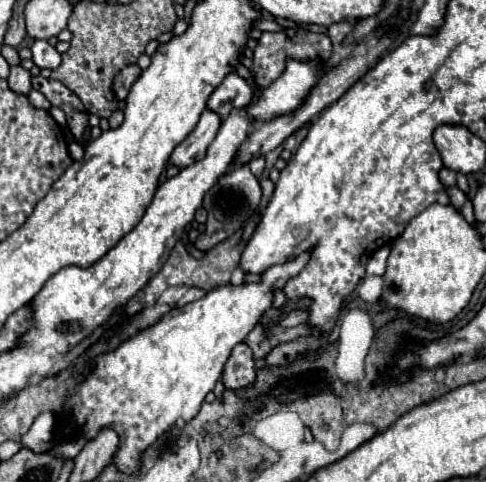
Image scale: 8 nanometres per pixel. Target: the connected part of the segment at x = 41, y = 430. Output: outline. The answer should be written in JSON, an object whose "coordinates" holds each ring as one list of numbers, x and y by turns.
{"coordinates":[[51,411,41,413,27,435,21,439,21,447,31,449,33,453,45,453,53,447,53,427,55,427,55,417,51,417]]}

